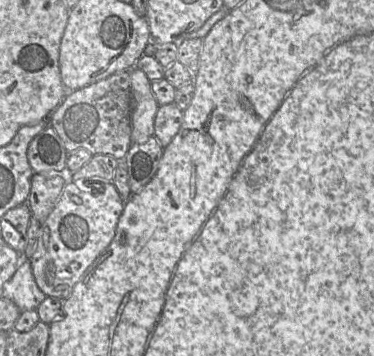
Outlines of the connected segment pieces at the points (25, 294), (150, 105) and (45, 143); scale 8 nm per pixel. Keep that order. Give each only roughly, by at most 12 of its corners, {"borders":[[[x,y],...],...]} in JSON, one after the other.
{"borders":[[[29,260],[3,285],[2,298],[21,312],[46,297]],[[130,70],[131,144],[154,136],[159,104],[151,81]],[[51,126],[29,143],[34,173],[61,176],[68,152]]]}

